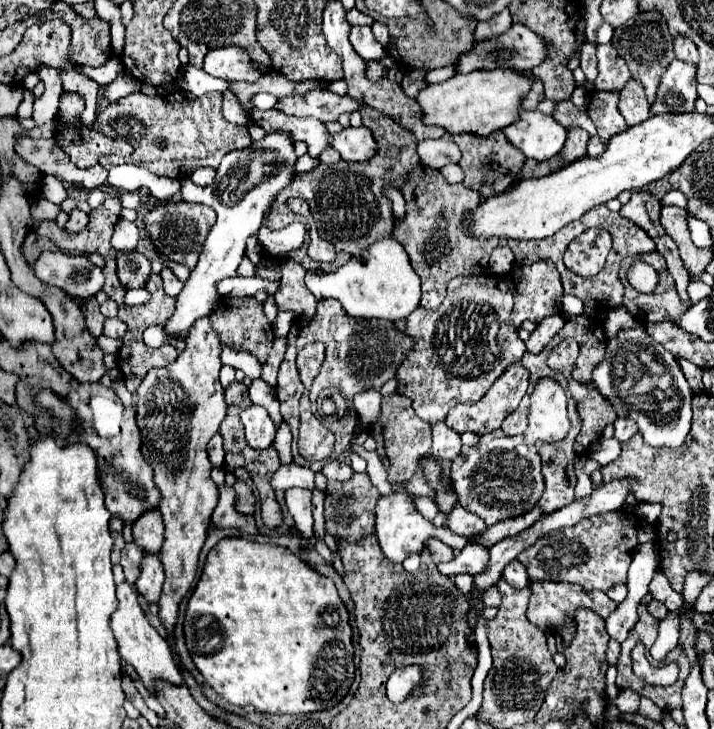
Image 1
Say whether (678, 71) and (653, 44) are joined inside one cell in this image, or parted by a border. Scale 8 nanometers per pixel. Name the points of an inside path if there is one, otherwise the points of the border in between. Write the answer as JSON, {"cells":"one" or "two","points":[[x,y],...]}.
{"cells":"two","points":[[650,102],[653,102],[656,99],[656,92],[661,82],[661,75],[669,66],[669,63],[671,63],[671,61],[676,60]]}

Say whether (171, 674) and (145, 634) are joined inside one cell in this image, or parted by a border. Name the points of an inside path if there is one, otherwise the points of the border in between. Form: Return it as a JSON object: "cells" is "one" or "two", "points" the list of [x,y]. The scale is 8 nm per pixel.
{"cells":"one","points":[[156,652]]}

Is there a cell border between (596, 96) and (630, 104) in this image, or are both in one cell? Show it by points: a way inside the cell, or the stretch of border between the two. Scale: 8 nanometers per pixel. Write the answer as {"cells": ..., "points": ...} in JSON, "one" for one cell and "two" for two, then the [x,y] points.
{"cells":"two","points":[[619,92],[620,101],[618,102],[618,108],[621,112],[621,115],[625,118],[626,124],[628,126]]}

